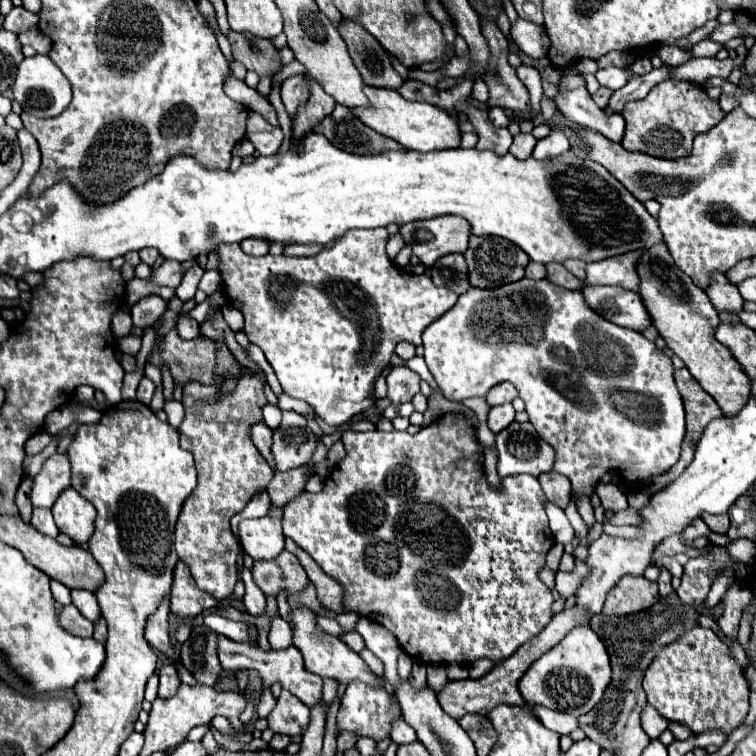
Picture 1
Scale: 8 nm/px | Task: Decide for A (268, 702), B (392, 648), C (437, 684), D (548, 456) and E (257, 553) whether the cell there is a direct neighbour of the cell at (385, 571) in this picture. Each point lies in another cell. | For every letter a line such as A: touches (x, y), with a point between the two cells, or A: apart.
A: apart
B: touches (380, 625)
C: touches (436, 663)
D: touches (520, 473)
E: touches (281, 523)

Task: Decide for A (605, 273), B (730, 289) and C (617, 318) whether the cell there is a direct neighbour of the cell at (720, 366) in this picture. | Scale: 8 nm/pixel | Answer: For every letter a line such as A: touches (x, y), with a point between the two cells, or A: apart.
A: touches (636, 270)
B: touches (710, 301)
C: touches (645, 307)

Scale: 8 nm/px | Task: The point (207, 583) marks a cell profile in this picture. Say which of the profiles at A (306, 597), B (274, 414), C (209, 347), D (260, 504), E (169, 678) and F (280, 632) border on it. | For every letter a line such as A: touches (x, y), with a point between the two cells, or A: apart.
A: apart
B: touches (261, 411)
C: touches (214, 372)
D: touches (241, 511)
E: apart
F: apart

